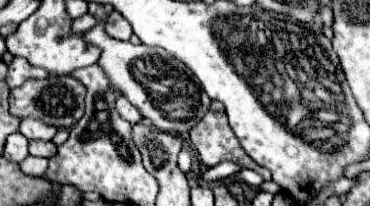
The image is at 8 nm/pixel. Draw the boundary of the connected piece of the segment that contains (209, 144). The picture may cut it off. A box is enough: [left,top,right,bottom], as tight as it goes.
[190,100,270,180]

